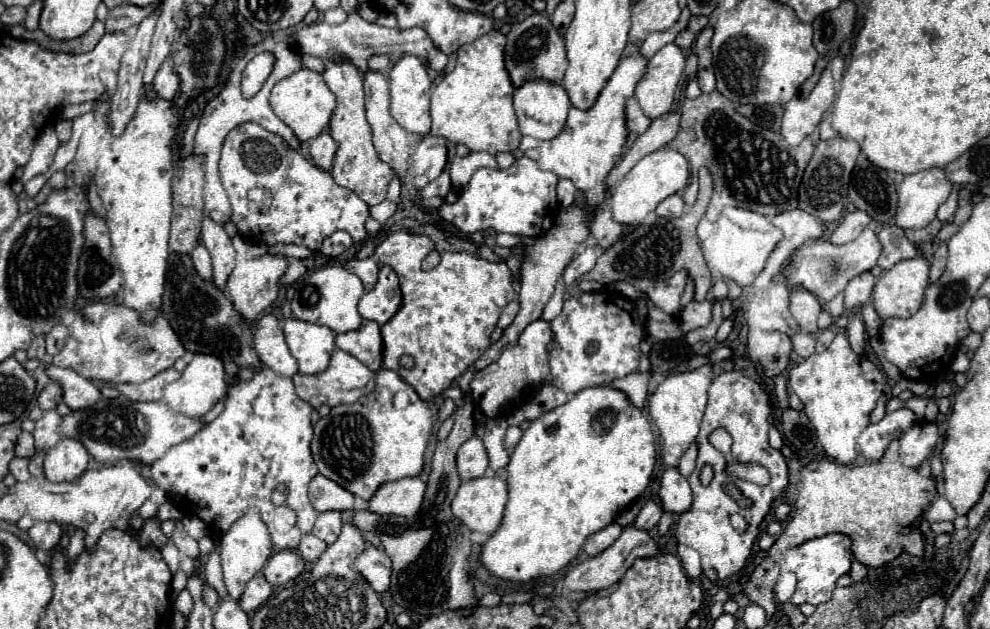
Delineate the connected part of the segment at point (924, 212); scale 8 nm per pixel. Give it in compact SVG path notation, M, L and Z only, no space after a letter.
M941 168L921 170L903 178L899 186L899 208L895 224L903 230L927 228L937 214L937 208L947 200L951 182Z

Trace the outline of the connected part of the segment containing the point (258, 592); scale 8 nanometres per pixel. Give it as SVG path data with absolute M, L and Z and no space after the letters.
M259 574L259 576L255 576L253 580L247 582L247 588L243 592L243 598L239 600L239 606L245 612L253 612L271 596L271 592L273 592L271 584L265 580L263 574Z

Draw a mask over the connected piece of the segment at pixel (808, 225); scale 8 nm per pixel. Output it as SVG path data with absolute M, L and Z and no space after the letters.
M801 208L789 210L785 214L777 214L773 218L773 224L783 230L785 234L783 246L791 250L801 246L805 240L817 240L823 236L823 222L819 222L817 218L813 218L809 212Z

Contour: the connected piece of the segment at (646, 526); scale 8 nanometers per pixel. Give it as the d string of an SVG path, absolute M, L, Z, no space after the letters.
M647 500L645 506L643 506L643 510L639 512L639 516L637 516L637 520L635 520L635 526L641 528L641 530L651 530L653 526L657 526L661 514L663 514L661 506L655 504L653 500Z

